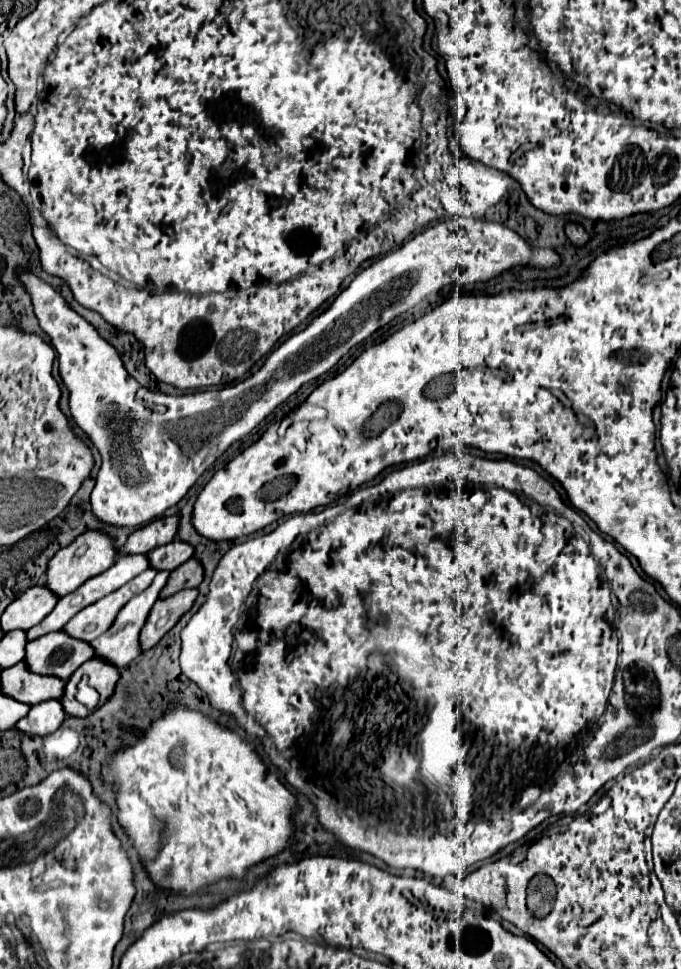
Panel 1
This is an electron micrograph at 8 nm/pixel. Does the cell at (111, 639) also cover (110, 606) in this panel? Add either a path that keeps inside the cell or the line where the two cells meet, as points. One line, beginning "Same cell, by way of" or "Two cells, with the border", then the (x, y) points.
Two cells, with the border (90, 643), (112, 626), (118, 612), (134, 596), (144, 592), (152, 584), (157, 571)

